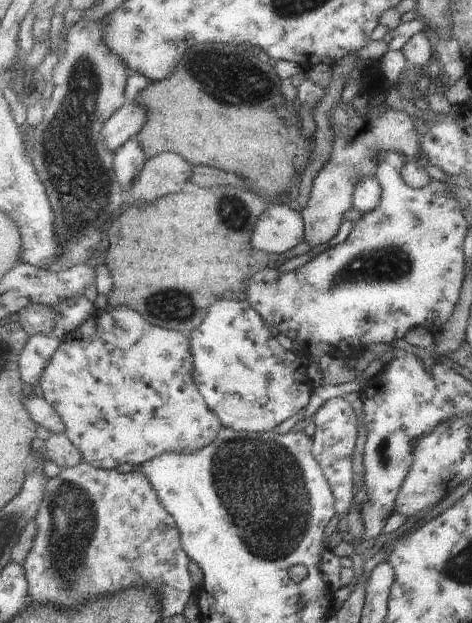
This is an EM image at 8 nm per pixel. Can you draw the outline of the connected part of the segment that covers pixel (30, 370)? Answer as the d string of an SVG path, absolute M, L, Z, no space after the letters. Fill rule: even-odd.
M48 334L29 336L20 354L20 376L25 384L38 387L46 366L58 351L61 340Z

